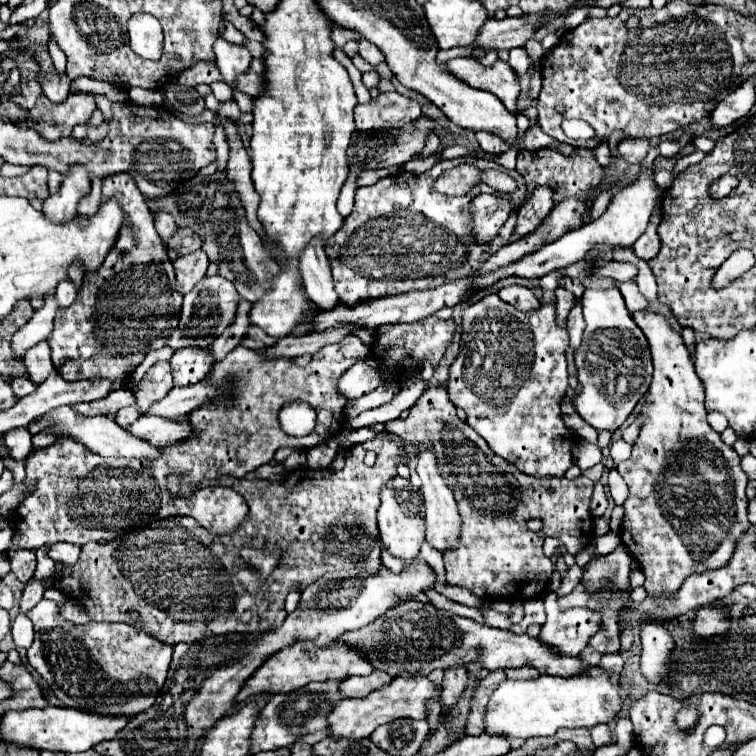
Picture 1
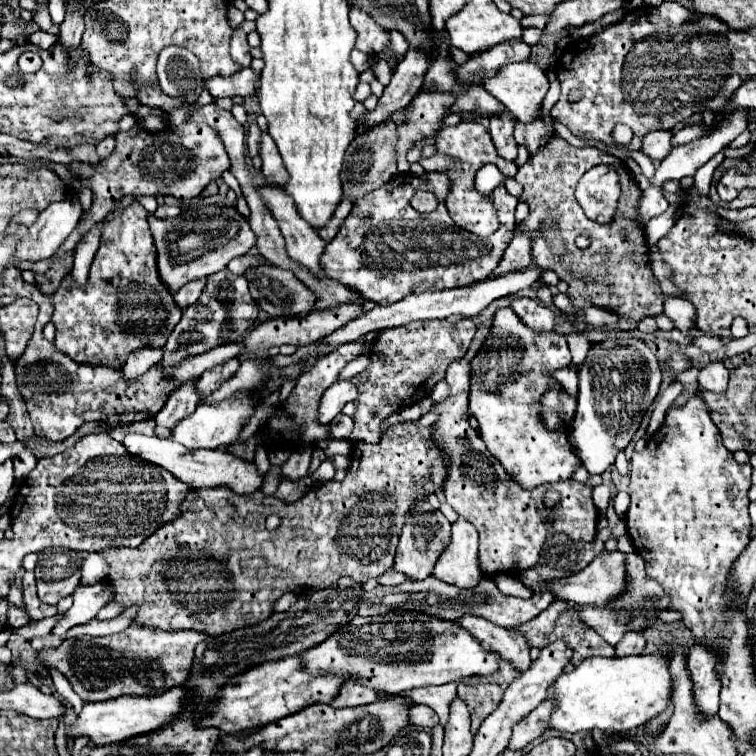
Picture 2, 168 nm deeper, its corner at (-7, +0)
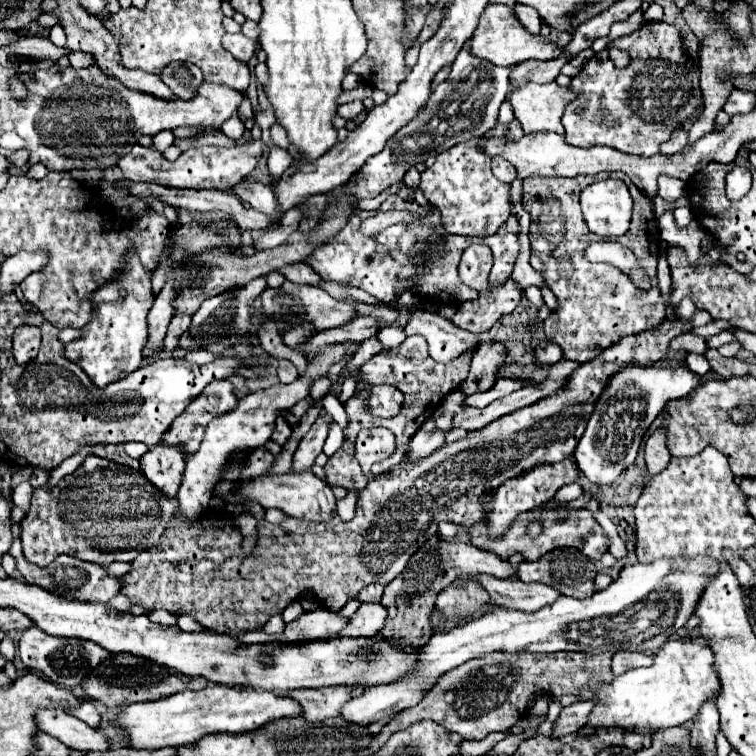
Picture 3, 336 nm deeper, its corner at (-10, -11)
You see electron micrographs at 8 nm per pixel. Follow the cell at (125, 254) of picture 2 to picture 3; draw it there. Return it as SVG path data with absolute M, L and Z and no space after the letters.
M126 253L124 269L112 283L94 293L94 315L92 321L82 327L82 337L66 343L66 359L80 365L94 385L106 387L142 367L142 347L148 339L146 315L154 303L150 279L152 273L142 267L138 257L134 253Z

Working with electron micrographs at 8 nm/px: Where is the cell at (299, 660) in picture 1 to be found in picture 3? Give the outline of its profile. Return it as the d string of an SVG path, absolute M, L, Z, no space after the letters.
M208 683L208 687L200 689L200 691L188 689L188 691L180 691L172 697L152 701L152 703L132 703L118 715L114 725L124 731L124 735L130 739L132 749L162 749L162 747L192 745L208 733L246 733L246 731L254 731L254 729L270 723L270 719L300 717L300 715L302 715L302 709L292 699L276 697L274 693L268 693L262 689L234 689L234 687L226 687L226 685L218 685L218 683L214 683L214 685Z

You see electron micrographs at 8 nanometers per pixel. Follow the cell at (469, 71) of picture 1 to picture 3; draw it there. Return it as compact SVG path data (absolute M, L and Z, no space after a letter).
M526 83L514 89L508 101L514 107L516 119L522 123L524 133L554 131L564 135L562 113L564 107L578 95L570 87L560 87L558 83Z

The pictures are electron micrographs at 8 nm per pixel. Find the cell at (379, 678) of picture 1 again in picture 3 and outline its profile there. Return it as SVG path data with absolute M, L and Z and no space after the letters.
M326 687L326 689L296 689L286 691L282 697L294 699L302 707L302 717L310 721L324 721L328 717L338 717L350 693L346 687Z

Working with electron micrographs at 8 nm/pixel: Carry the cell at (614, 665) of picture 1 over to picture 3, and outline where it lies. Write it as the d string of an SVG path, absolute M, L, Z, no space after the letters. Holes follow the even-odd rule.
M690 557L690 559L658 559L652 563L636 563L624 567L620 577L604 591L596 591L588 599L574 599L560 595L552 605L534 613L524 613L506 607L494 607L486 615L456 627L448 633L434 633L430 643L418 651L416 667L400 681L376 685L358 697L352 697L342 707L342 719L352 725L372 725L384 717L414 707L424 699L436 681L456 669L458 665L484 657L494 651L506 653L556 653L556 651L582 651L582 653L616 653L616 651L644 651L652 653L662 647L670 635L686 625L694 615L698 599L708 583L718 575L718 559ZM568 625L578 625L582 639L568 641Z

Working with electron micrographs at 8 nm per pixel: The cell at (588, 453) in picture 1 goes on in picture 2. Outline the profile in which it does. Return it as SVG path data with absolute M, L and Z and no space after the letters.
M607 330L605 338L591 346L585 362L579 366L579 404L569 430L571 446L589 474L603 474L613 464L617 450L631 442L643 414L659 392L659 360L643 340L627 334L631 332Z

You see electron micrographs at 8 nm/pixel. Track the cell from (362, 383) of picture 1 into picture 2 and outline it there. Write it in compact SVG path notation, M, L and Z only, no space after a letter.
M353 378L347 380L339 380L335 382L331 388L327 388L327 392L323 394L321 400L321 408L319 408L319 420L321 424L329 424L349 400L355 400L359 394L359 386L353 382Z

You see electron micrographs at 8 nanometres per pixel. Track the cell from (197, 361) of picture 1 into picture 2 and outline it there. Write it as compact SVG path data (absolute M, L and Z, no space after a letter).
M193 378L183 382L169 394L165 406L155 416L157 422L155 434L167 438L167 432L171 432L171 424L175 424L175 420L181 420L181 416L187 416L187 412L193 412L197 404L199 404L199 390L197 380Z

